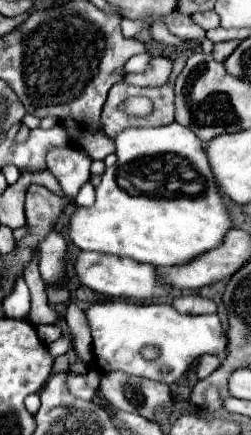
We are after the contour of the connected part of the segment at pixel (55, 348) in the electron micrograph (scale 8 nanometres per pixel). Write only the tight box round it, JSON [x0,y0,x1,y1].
[48,338,72,358]

